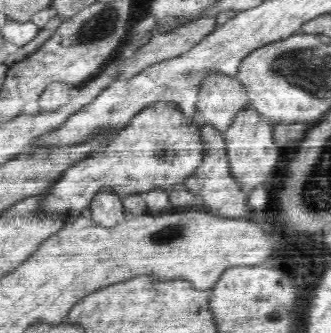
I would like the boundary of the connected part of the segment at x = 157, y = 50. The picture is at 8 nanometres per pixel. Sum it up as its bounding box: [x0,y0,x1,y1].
[120,18,214,77]

